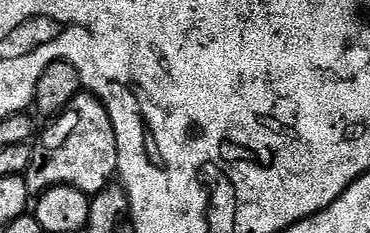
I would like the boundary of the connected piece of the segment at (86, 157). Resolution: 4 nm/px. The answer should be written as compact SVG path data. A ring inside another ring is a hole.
M83 90L59 114L53 117L50 129L42 136L42 145L33 149L25 178L32 194L47 192L52 186L72 186L91 198L105 190L118 170L116 130L108 110L97 96Z

